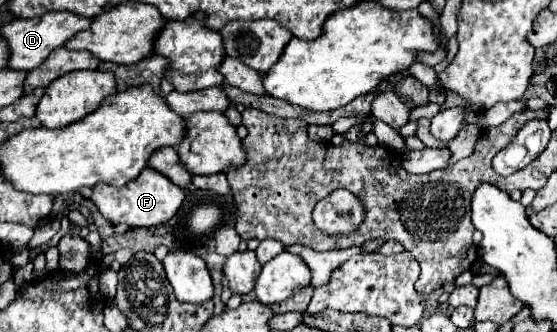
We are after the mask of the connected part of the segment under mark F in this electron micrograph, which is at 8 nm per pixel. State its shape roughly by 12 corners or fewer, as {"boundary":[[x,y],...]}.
{"boundary":[[153,168],[91,200],[111,224],[171,220],[185,190]]}

